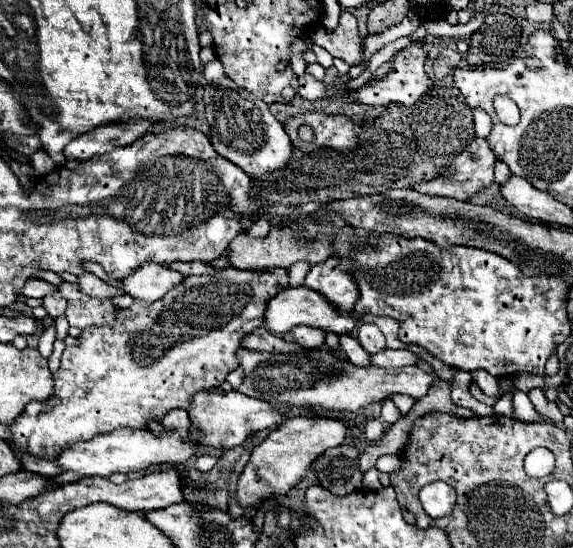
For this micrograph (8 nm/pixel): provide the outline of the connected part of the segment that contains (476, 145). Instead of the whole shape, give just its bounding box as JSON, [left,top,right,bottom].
[411,137,497,201]

